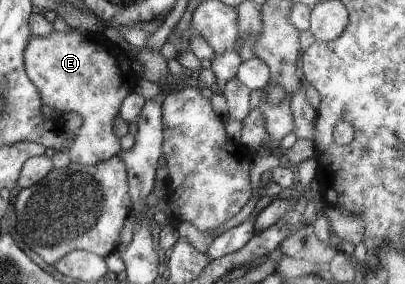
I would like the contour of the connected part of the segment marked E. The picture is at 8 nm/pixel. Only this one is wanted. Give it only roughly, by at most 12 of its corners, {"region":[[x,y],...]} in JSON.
{"region":[[69,27],[31,36],[42,104],[83,120],[67,152],[115,156],[111,130],[138,81],[128,54]]}

